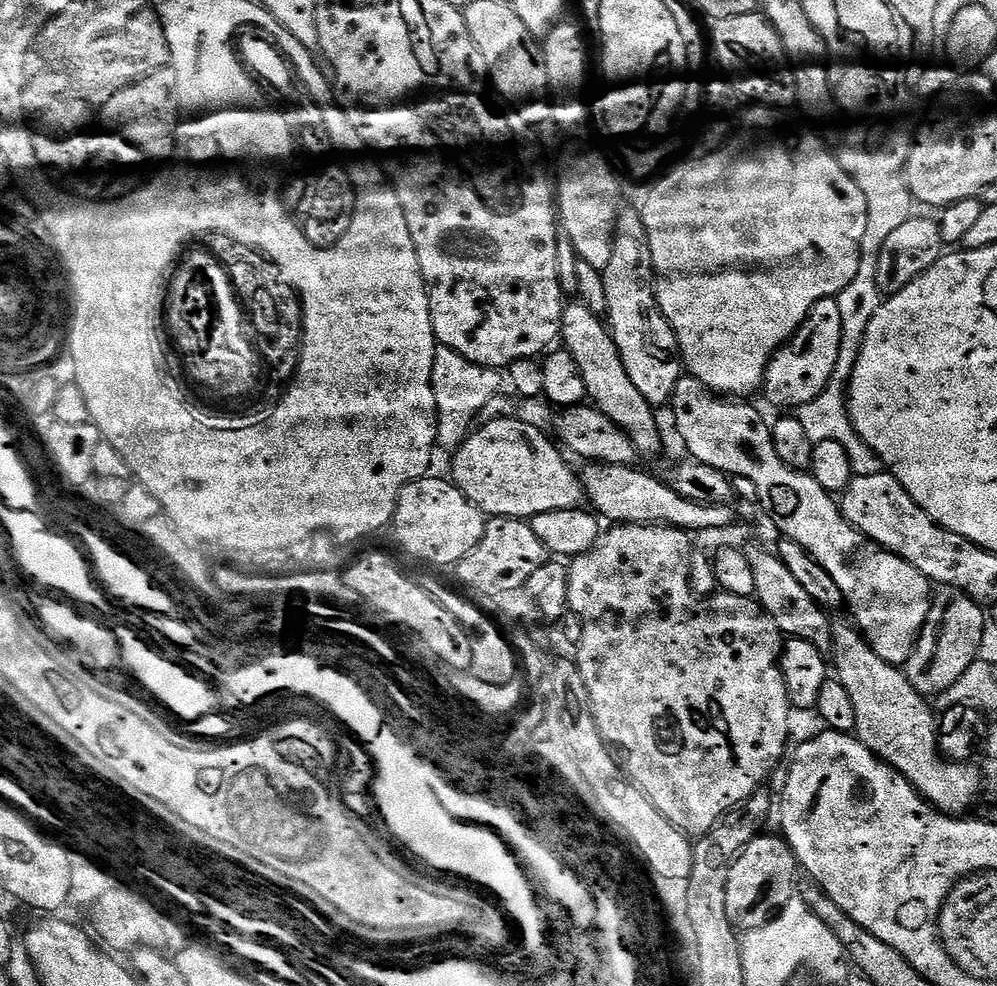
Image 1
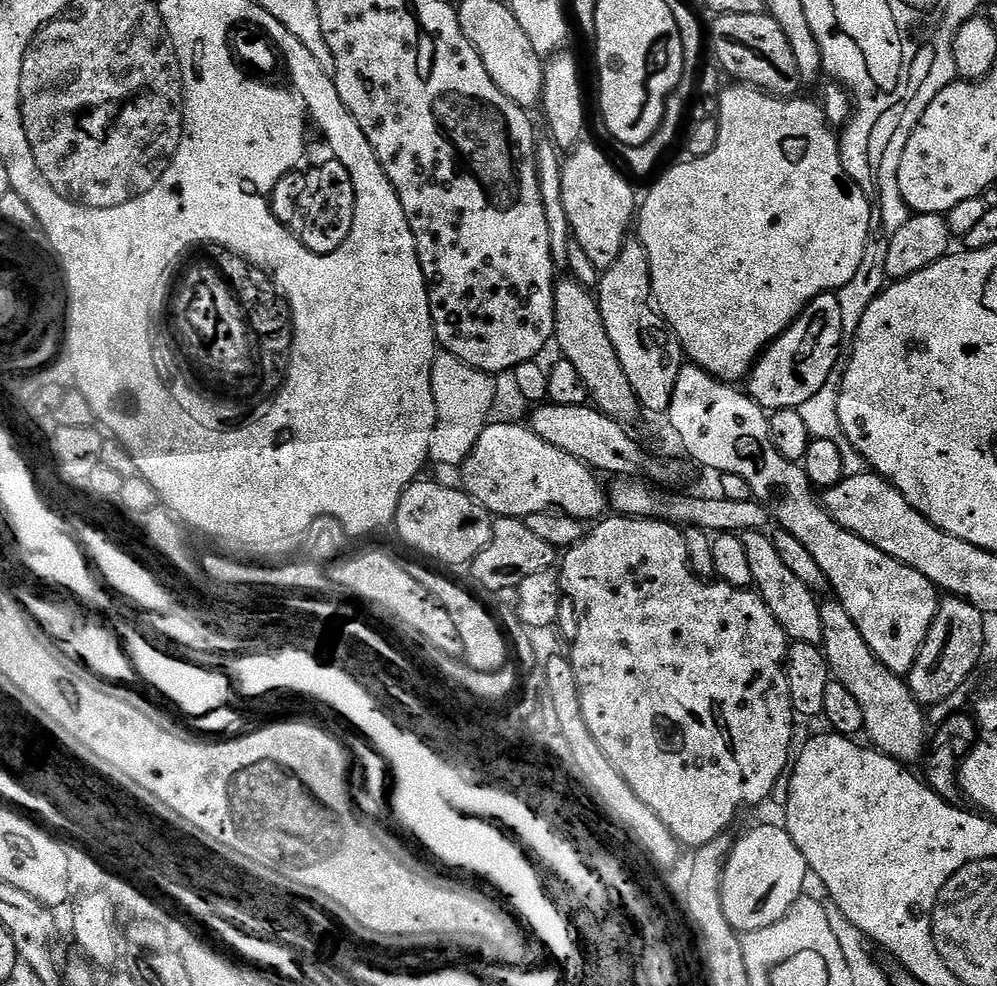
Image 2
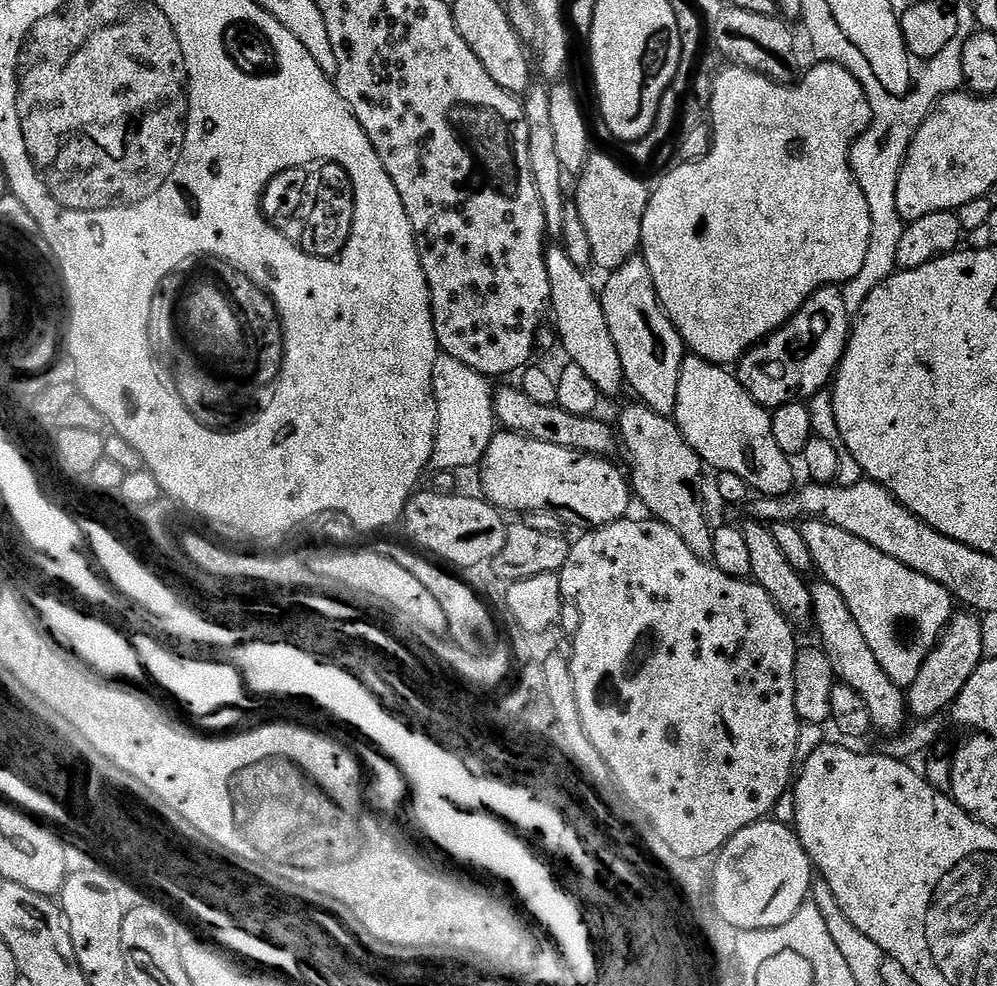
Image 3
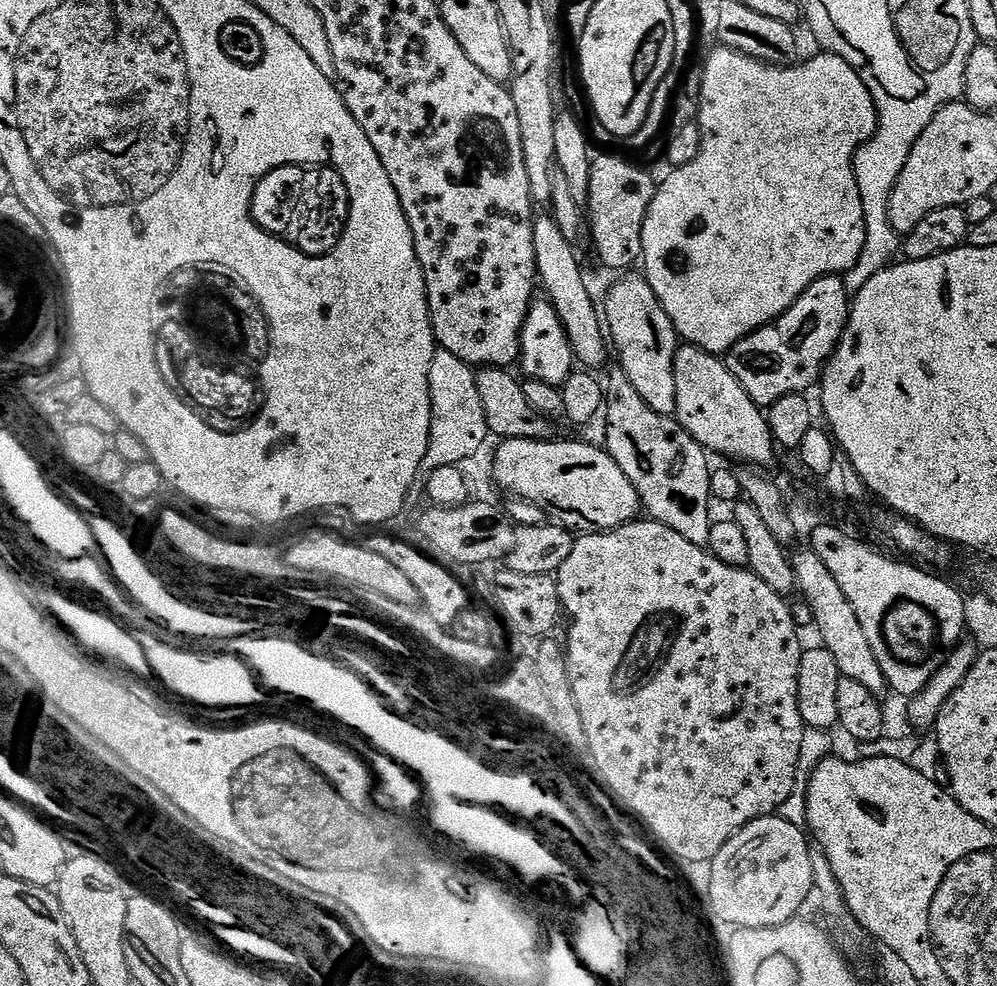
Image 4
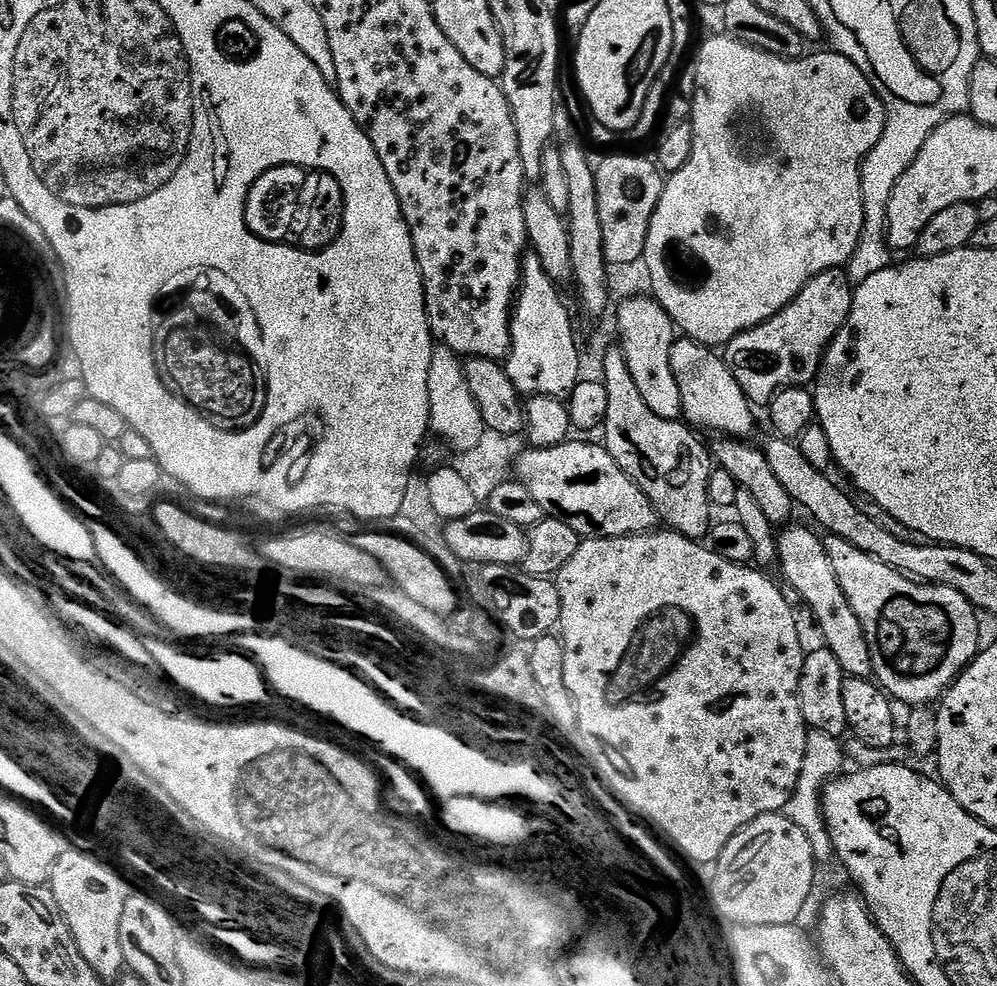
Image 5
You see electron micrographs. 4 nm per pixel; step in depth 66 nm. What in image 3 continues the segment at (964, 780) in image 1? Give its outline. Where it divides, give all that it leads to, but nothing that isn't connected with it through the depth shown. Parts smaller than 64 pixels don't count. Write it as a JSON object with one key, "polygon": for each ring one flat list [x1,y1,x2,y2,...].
{"polygon":[[820,578,817,581,817,584,811,585,812,615,814,625,816,624,816,632,820,635,821,641,819,640,819,643,827,652,830,662,834,666,837,681,850,685,854,690,858,690,858,694,862,694,866,706,870,706,873,729,879,730,881,728,882,731,888,732,887,734,899,733,905,727,905,689,900,688,894,682,890,682,886,670,882,670,882,666,878,666,878,658,874,658,874,650,870,650,870,646,862,638,862,630,858,630,858,622,854,622,854,614,850,614,850,606,846,606,846,598,842,598,842,594,838,594,838,590,834,590,834,586,830,586,827,580]]}

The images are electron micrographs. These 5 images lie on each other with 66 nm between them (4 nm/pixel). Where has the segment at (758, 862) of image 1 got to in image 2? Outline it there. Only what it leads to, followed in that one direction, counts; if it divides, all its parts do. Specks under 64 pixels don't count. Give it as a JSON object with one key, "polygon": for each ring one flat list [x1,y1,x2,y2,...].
{"polygon":[[764,824,761,828,752,828,732,845,732,852,728,855,722,874,722,911,726,913,726,922,730,922,735,932,751,934,766,926,774,926,774,922,797,907,801,899,799,896,804,892,804,883,810,880,808,863,806,858,802,858,802,850,794,846,794,838,790,838,787,827,779,827]]}

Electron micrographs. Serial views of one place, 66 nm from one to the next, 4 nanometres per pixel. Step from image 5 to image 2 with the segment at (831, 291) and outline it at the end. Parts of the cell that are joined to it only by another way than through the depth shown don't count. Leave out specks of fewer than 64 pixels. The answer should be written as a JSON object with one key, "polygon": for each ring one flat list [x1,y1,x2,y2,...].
{"polygon":[[824,292,811,300,799,318,760,353,746,377,748,395,769,413,783,408,799,410,818,394,818,390,822,390,822,386,826,386,830,374,837,371,836,363,844,343,846,337,842,330,842,306,838,306,838,295]]}

